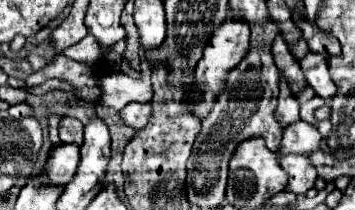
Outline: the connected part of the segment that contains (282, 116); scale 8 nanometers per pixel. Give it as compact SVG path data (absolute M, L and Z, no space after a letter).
M285 77L279 79L279 107L277 107L277 119L283 127L291 125L293 121L299 121L299 101L293 95L291 87L285 83Z

